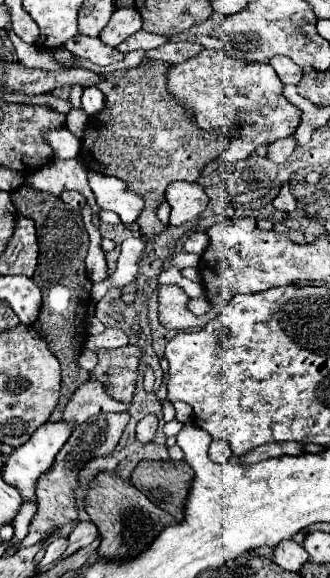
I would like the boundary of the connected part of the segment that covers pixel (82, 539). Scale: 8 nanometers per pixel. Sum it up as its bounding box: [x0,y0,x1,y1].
[66,522,98,556]

